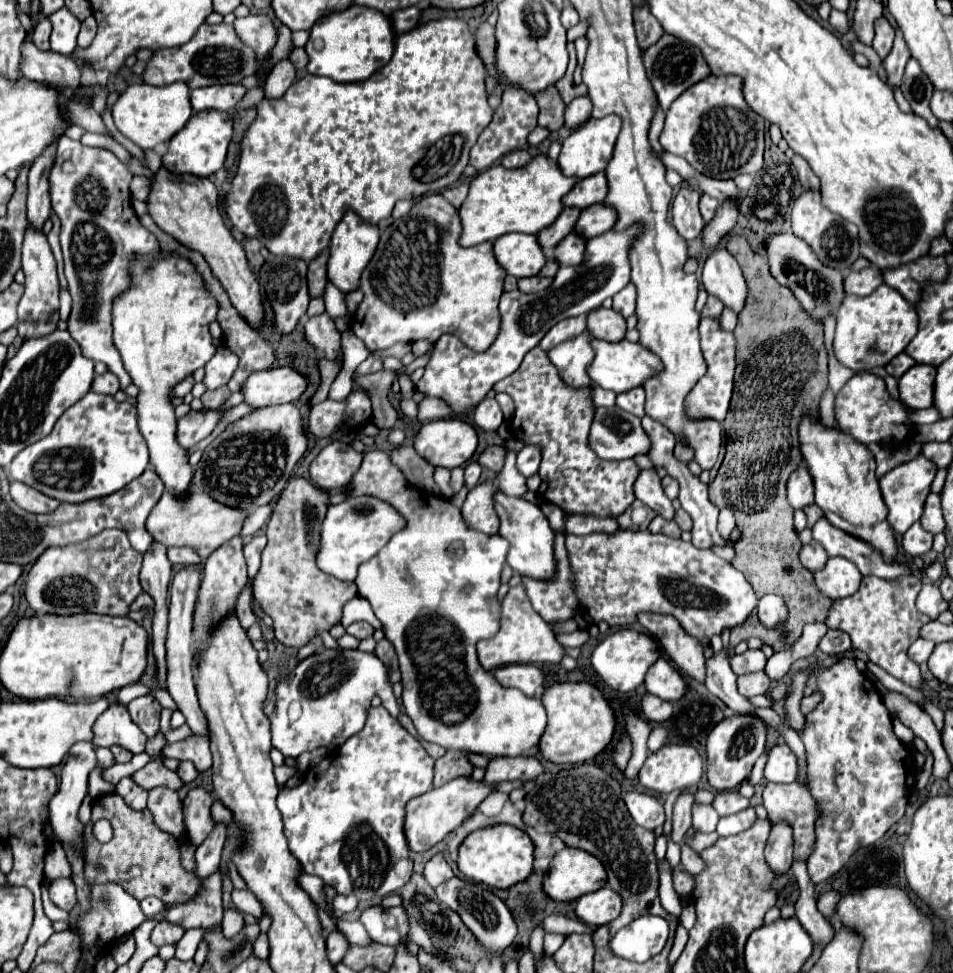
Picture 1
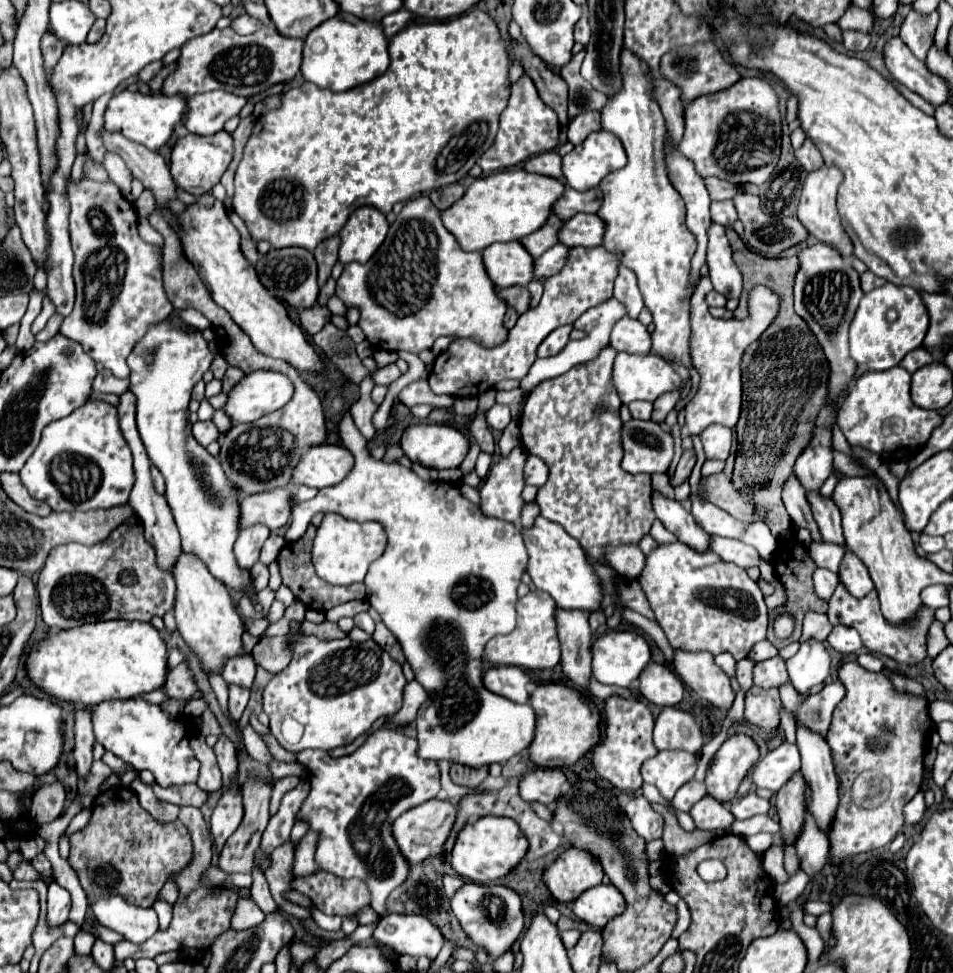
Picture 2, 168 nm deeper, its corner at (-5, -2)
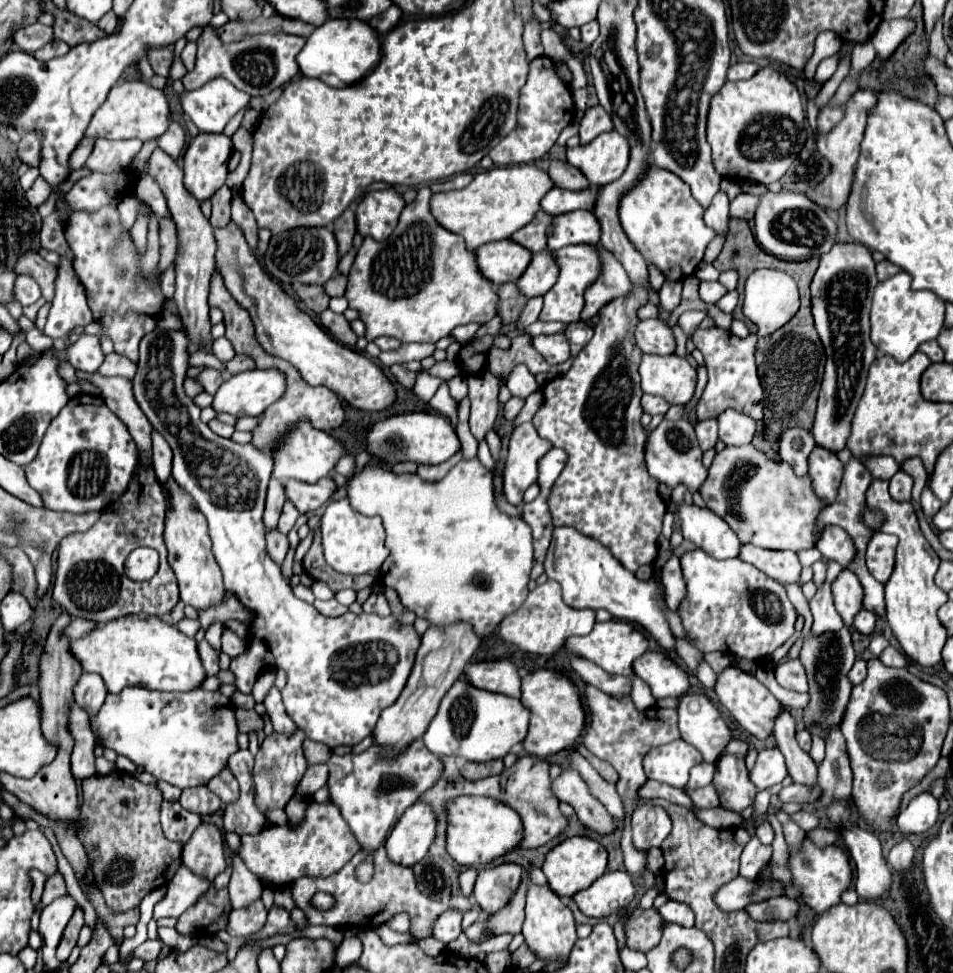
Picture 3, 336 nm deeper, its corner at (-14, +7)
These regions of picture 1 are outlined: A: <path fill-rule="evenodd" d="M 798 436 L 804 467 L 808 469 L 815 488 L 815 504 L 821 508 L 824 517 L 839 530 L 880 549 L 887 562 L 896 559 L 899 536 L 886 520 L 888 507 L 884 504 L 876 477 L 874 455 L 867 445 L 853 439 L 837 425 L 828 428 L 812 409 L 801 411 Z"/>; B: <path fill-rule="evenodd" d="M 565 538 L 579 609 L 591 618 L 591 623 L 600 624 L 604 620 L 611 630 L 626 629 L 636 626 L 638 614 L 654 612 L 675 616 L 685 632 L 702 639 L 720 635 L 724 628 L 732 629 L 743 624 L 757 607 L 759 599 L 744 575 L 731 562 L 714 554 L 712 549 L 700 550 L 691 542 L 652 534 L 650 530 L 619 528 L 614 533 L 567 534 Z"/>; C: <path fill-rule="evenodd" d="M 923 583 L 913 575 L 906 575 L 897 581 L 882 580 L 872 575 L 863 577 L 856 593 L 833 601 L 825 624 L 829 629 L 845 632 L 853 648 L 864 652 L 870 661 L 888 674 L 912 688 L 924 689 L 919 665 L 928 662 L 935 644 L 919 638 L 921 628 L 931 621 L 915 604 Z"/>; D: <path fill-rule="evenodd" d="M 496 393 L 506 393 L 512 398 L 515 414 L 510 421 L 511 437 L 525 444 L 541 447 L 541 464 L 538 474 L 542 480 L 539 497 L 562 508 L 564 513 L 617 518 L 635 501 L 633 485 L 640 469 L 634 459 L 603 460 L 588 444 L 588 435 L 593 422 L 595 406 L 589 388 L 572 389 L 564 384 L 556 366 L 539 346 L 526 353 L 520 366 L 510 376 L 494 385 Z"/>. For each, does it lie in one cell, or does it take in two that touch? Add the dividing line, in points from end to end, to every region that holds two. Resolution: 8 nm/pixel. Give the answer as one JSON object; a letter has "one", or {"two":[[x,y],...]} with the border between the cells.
{"A":"one","B":"one","C":{"two":[[918,636],[906,650],[906,654],[918,665]]},"D":"one"}

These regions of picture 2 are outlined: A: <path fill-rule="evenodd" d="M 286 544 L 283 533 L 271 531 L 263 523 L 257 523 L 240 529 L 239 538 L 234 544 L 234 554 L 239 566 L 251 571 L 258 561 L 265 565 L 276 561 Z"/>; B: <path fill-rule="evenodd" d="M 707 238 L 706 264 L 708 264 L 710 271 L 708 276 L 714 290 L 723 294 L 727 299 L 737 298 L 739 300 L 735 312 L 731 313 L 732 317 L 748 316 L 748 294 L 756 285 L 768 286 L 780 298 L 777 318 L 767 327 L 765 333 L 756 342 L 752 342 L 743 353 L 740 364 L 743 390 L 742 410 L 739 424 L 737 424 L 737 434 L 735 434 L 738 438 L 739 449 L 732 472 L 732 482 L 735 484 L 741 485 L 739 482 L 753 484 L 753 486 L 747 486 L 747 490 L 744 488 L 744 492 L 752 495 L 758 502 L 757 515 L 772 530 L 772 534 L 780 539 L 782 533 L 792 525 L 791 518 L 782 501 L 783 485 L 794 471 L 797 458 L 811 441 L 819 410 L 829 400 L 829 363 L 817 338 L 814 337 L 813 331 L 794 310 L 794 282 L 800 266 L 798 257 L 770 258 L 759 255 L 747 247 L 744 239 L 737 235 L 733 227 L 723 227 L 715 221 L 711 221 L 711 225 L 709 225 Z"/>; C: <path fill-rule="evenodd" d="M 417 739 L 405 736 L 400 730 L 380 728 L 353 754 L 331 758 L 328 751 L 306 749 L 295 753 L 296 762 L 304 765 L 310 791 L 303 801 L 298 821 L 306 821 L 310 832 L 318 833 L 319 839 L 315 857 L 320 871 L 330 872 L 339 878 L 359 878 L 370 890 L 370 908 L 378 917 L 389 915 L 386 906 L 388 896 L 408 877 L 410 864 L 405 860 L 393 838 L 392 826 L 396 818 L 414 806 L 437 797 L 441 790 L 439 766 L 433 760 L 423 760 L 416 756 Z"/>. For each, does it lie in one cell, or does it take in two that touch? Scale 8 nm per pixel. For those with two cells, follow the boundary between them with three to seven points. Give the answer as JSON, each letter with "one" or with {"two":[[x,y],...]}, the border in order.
{"A":{"two":[[272,531],[262,543],[259,552],[260,560]]},"B":{"two":[[726,227],[725,234],[732,252],[732,259],[741,276],[741,293],[738,298]]},"C":"one"}

